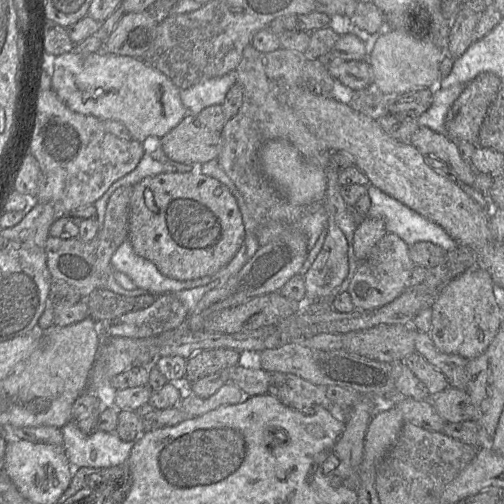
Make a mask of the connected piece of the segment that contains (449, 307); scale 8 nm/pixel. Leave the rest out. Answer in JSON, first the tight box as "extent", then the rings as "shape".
{"extent":[429,267,502,359],"shape":[[[479,267],[451,280],[439,292],[431,308],[432,327],[429,334],[436,348],[443,353],[467,359],[484,353],[502,324],[501,309],[494,296],[492,278],[486,270]]]}

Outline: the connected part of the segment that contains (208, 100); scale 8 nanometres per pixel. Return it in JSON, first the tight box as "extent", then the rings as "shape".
{"extent":[180,70,237,115],"shape":[[[233,70],[221,77],[204,79],[189,88],[180,89],[180,98],[188,114],[198,115],[206,107],[222,105],[236,81],[237,72]]]}

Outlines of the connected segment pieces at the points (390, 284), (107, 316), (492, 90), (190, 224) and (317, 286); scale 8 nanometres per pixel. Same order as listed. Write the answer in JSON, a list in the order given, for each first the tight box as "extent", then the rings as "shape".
[{"extent":[348,233,415,311],"shape":[[[393,233],[384,235],[358,265],[348,287],[353,305],[359,311],[372,311],[399,297],[408,287],[408,280],[415,267],[409,256],[409,245]]]},{"extent":[86,289,155,322],"shape":[[[96,289],[86,299],[89,318],[94,322],[112,320],[119,316],[145,309],[153,304],[155,296],[146,294],[139,297],[125,297],[107,289]]]},{"extent":[445,72,501,145],"shape":[[[482,72],[465,85],[445,118],[446,135],[450,139],[479,145],[481,125],[501,82],[495,74]]]},{"extent":[128,170,246,281],"shape":[[[199,170],[157,174],[144,178],[132,188],[128,240],[137,255],[153,262],[165,276],[187,281],[213,275],[243,245],[246,231],[236,198],[224,184]]]},{"extent":[303,220,348,301],"shape":[[[333,220],[327,221],[327,236],[315,261],[303,276],[306,301],[327,300],[348,274],[348,244]]]}]

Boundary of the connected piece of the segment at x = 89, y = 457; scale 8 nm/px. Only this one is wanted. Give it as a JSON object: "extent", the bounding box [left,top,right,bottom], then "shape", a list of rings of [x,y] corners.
{"extent":[61,421,134,468],"shape":[[[74,421],[61,429],[63,449],[70,465],[79,468],[111,468],[127,462],[134,442],[121,440],[115,432],[96,430],[86,435]]]}

